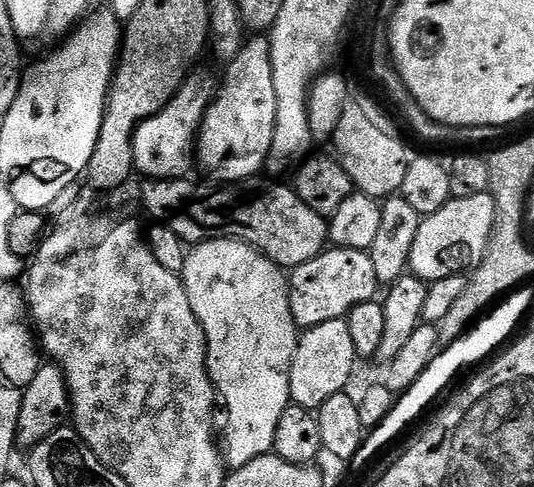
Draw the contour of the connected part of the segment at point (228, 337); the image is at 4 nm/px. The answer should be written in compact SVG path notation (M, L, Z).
M221 237L218 239L208 239L205 243L197 243L184 256L184 269L182 272L186 297L190 297L190 309L198 317L202 329L206 333L206 345L208 346L208 375L212 378L216 388L217 396L222 400L222 407L228 410L228 428L222 435L222 454L224 462L229 468L235 469L254 461L254 457L262 457L269 454L274 448L274 433L278 433L278 420L282 413L290 405L292 394L290 393L290 365L296 352L296 341L298 338L298 328L290 313L290 303L288 301L288 279L285 272L277 263L272 263L262 254L256 251L248 243L240 243L237 239Z

